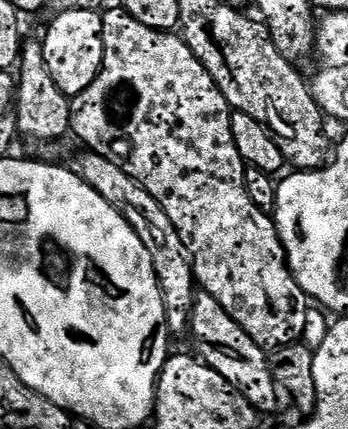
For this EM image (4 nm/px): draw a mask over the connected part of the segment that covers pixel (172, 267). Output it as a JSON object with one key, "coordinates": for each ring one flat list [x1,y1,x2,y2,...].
{"coordinates":[[91,151,85,154,78,166,81,179,90,183,90,187,94,187,94,191,98,191,98,195,102,195,102,199,106,199,106,203,110,203,110,207,114,207,114,211,118,211,118,215,122,215,130,227,134,227,134,235,142,239,142,247,150,251,150,263,154,263,169,334,187,334,192,324,192,302,196,300,198,279,192,274,191,260,174,223,170,223,170,215,166,215,158,199,154,199,154,195,150,195,150,191,143,189,137,181,130,179,130,175,126,175,118,163]]}

